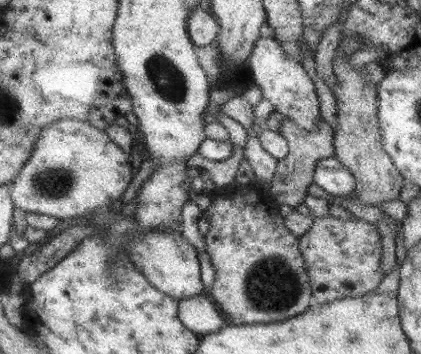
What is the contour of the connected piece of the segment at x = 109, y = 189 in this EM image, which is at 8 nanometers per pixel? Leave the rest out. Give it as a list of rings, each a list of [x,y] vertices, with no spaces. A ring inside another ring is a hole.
[[[72,118],[58,120],[40,132],[31,158],[28,159],[21,173],[12,181],[13,203],[24,213],[47,214],[60,220],[78,218],[85,216],[88,211],[108,207],[122,196],[132,180],[129,155],[114,144],[105,131],[94,128],[91,124]]]

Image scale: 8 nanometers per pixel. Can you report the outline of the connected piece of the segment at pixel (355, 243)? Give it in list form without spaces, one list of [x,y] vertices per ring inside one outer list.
[[[332,215],[313,218],[311,229],[298,239],[317,305],[368,294],[378,288],[386,276],[381,269],[383,246],[374,223],[361,219],[346,221]]]

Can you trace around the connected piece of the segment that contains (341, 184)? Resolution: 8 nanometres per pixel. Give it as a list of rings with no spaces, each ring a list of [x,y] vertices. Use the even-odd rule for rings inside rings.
[[[335,155],[321,158],[317,162],[313,182],[334,197],[343,197],[355,192],[358,183],[348,167],[345,167]]]

